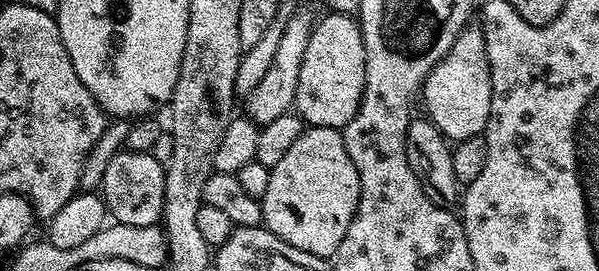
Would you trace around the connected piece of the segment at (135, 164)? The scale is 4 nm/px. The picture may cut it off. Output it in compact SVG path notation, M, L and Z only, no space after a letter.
M128 149L117 151L103 172L99 188L112 222L158 226L165 214L165 169L166 164L159 162L150 152Z

